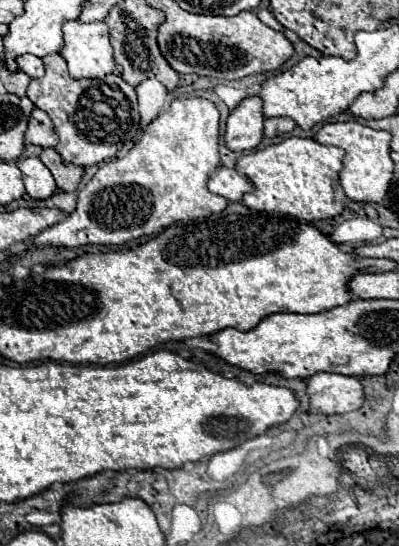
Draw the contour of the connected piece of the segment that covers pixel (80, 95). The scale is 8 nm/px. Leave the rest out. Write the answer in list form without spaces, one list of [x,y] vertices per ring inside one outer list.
[[[60,53],[42,57],[46,67],[44,77],[32,79],[28,85],[28,99],[40,107],[52,123],[60,137],[56,151],[64,161],[74,165],[96,165],[106,159],[116,157],[124,143],[132,141],[140,123],[136,91],[130,83],[124,83],[122,75],[106,75],[104,79],[72,79],[68,67]]]

